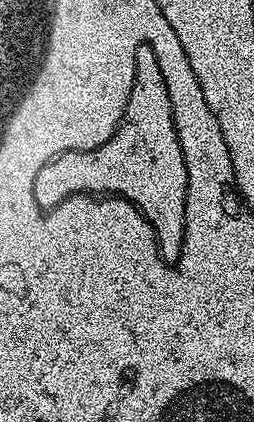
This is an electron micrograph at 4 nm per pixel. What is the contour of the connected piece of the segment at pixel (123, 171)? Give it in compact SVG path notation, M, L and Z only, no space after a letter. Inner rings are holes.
M141 43L136 49L136 77L130 80L130 96L124 105L122 119L114 134L103 138L87 151L65 151L40 169L34 178L34 200L43 209L59 207L73 195L101 195L127 199L133 207L141 211L144 218L154 227L158 239L158 253L173 265L182 256L184 245L184 209L188 193L188 173L184 165L184 153L178 140L178 124L172 113L170 87L164 81L162 60L147 43Z

